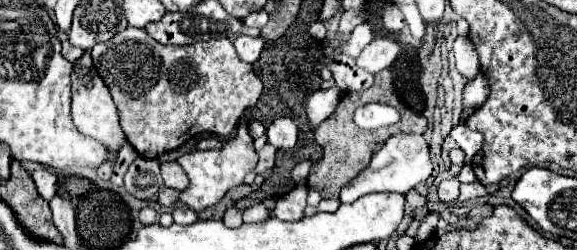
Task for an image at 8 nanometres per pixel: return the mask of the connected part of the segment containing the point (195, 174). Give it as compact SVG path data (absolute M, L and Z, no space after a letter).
M241 119L237 133L227 139L225 147L221 149L207 149L207 151L191 151L187 155L181 155L177 163L183 167L183 171L189 177L189 187L181 193L179 201L185 203L193 211L203 211L215 203L233 187L241 185L245 175L255 169L257 165L257 151L253 147L253 137L249 135L249 121Z

